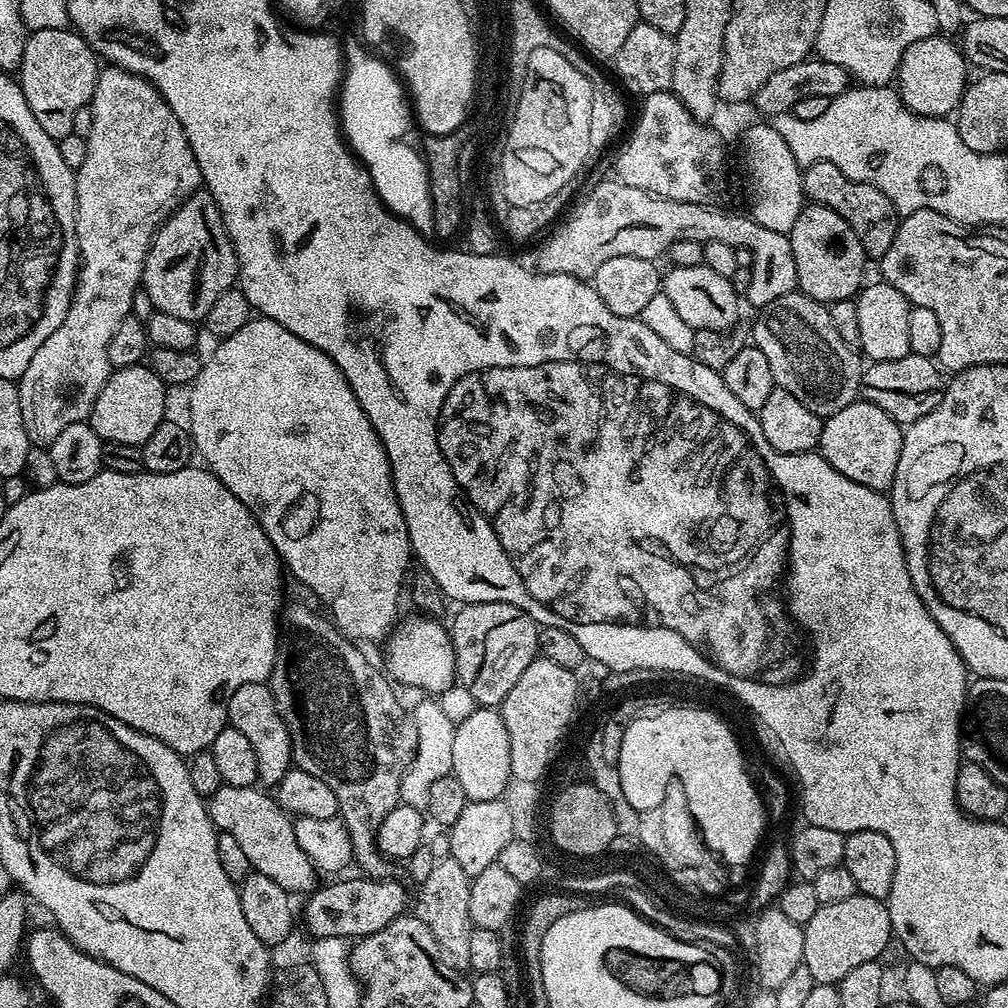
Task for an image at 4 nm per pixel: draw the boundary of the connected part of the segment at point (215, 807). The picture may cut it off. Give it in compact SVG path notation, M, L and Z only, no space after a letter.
M229 784L220 785L220 788L212 796L207 797L208 817L220 832L231 834L237 840L238 847L246 854L252 871L266 874L268 878L274 878L274 882L278 882L278 886L282 886L290 894L311 893L317 887L318 872L311 858L298 846L298 838L294 834L293 817L289 816L287 812L283 812L269 793L267 796L266 793L259 792L259 790L264 791L256 786L243 788Z

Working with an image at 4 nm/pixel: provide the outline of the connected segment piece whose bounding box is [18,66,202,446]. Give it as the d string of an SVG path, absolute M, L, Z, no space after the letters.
M108 66L105 72L103 69L97 75L96 89L92 95L90 107L93 114L93 130L87 139L90 151L84 165L75 169L74 172L76 177L76 250L78 253L76 291L72 294L72 301L68 307L66 318L62 318L62 326L58 326L58 330L54 330L54 334L50 334L50 338L46 338L46 342L42 342L42 346L38 346L38 350L34 350L34 358L30 358L30 366L26 366L24 373L18 377L20 405L22 406L22 426L26 426L28 443L32 446L36 446L36 444L41 444L41 446L50 445L54 442L54 438L58 438L58 434L62 434L62 430L66 430L66 426L83 424L91 417L94 402L110 375L110 365L108 363L110 338L114 338L114 330L118 330L118 326L122 326L124 319L132 315L134 294L141 287L148 248L152 244L153 238L156 237L156 231L171 216L173 210L179 208L181 202L187 196L192 195L193 191L199 189L202 184L200 167L196 161L194 150L186 138L182 122L178 122L174 110L170 110L170 106L164 101L164 95L150 81L145 80L142 76L133 76L124 68Z

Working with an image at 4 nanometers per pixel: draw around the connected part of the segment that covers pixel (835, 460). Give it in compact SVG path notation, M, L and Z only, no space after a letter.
M857 398L853 404L824 420L818 451L826 462L830 462L830 466L834 466L834 470L846 478L872 488L875 492L887 493L896 477L903 445L904 432L901 425L878 406Z

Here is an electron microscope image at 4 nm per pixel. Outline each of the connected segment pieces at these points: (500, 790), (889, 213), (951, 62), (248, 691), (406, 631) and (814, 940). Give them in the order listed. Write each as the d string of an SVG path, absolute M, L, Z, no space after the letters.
M476 706L473 709L464 721L455 725L451 775L462 782L469 800L498 800L505 795L512 780L506 722L496 708Z
M814 162L803 169L804 195L811 203L821 204L834 214L838 214L854 230L858 242L862 242L865 257L873 261L879 260L890 250L890 242L894 242L894 234L898 223L898 213L895 206L872 184L863 184L857 180L846 178L834 162Z
M944 34L921 38L907 46L901 56L898 71L900 101L917 116L944 118L960 107L960 100L970 80L970 68L964 59L964 53L953 41L951 44L947 39L951 40Z
M267 683L247 684L234 690L234 694L228 699L228 724L238 729L250 741L250 746L254 746L254 754L258 754L261 785L274 786L288 773L289 768L293 767L294 741L288 733L284 719L276 712L276 703L272 701L272 689Z
M413 615L387 637L383 645L385 646L383 667L397 685L421 688L424 694L444 692L456 680L456 659L449 629L445 625L443 628L438 622L439 619L431 618L429 615Z
M857 895L842 902L819 905L804 929L804 963L818 984L836 984L854 966L880 960L888 939L893 939L892 923L887 903L869 896Z

